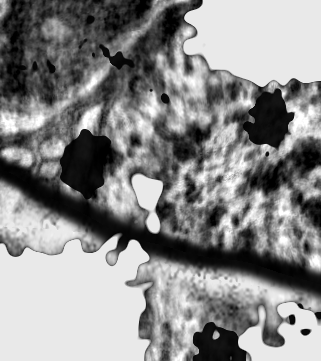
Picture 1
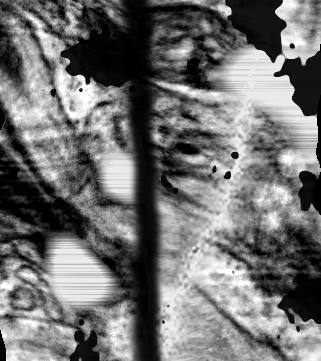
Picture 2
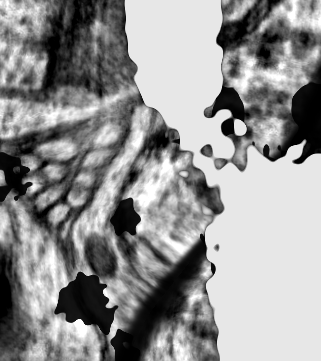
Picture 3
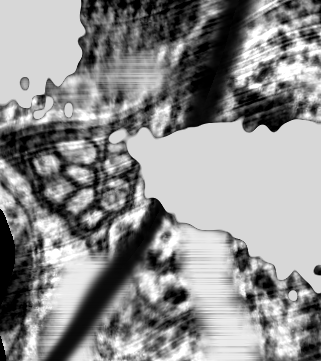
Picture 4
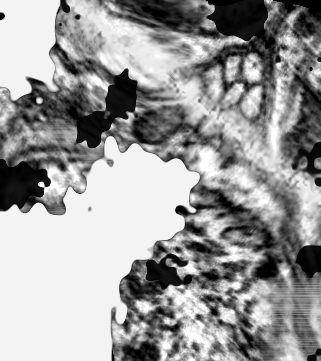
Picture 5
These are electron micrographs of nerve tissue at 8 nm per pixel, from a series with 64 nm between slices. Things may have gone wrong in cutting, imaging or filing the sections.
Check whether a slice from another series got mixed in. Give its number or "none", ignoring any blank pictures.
2

